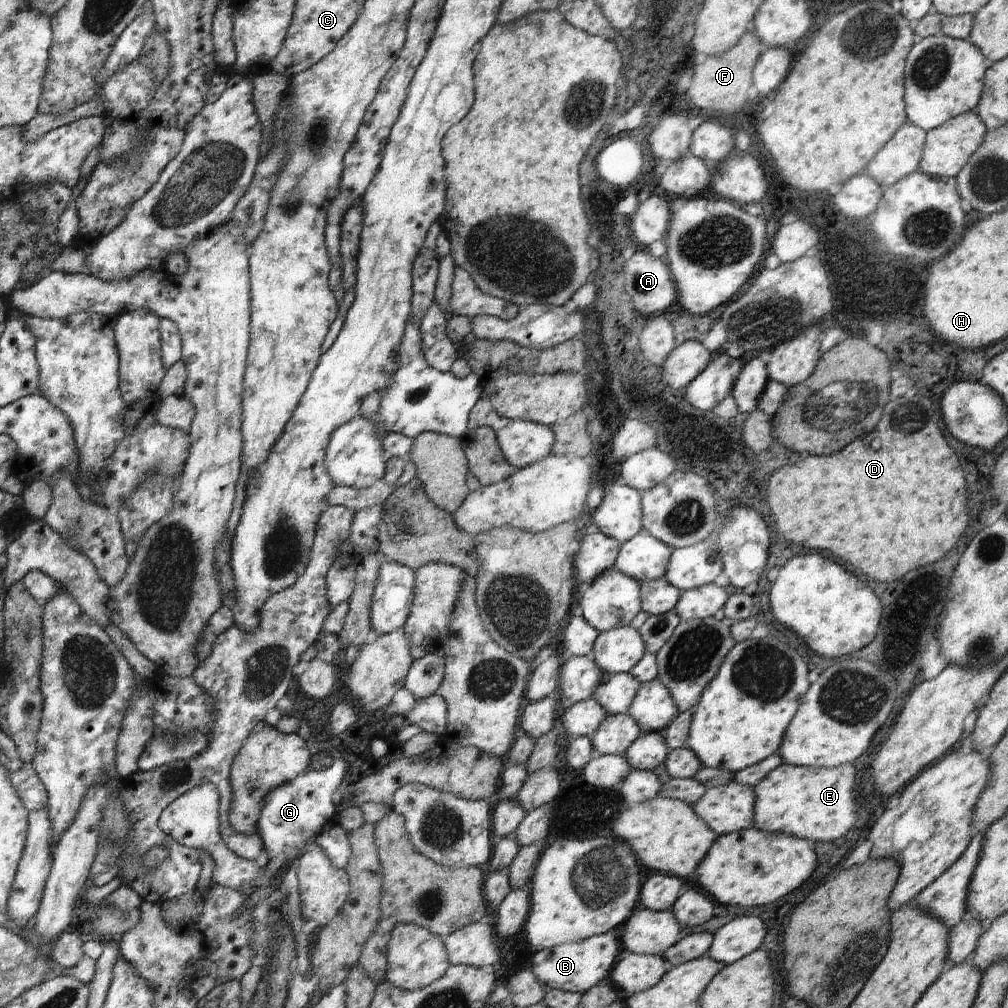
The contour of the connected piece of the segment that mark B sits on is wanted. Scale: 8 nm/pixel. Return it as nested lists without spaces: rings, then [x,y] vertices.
[[[615,930],[606,931],[590,938],[537,951],[531,957],[530,970],[534,976],[548,989],[560,989],[571,993],[588,992],[599,982],[608,980],[614,970],[616,955],[622,950],[620,938]]]

